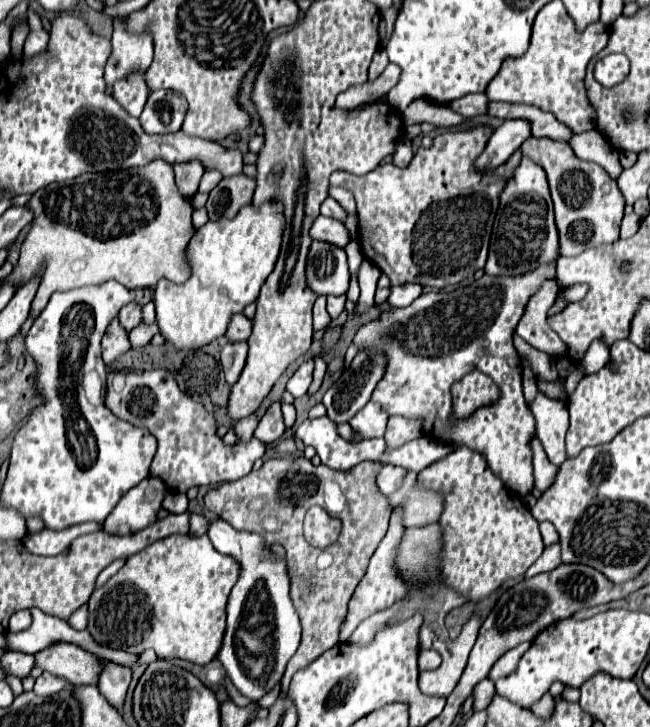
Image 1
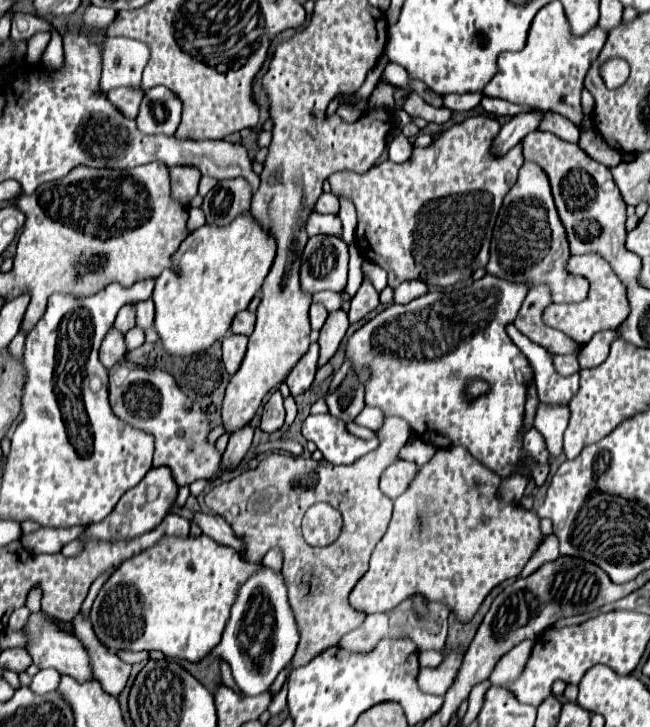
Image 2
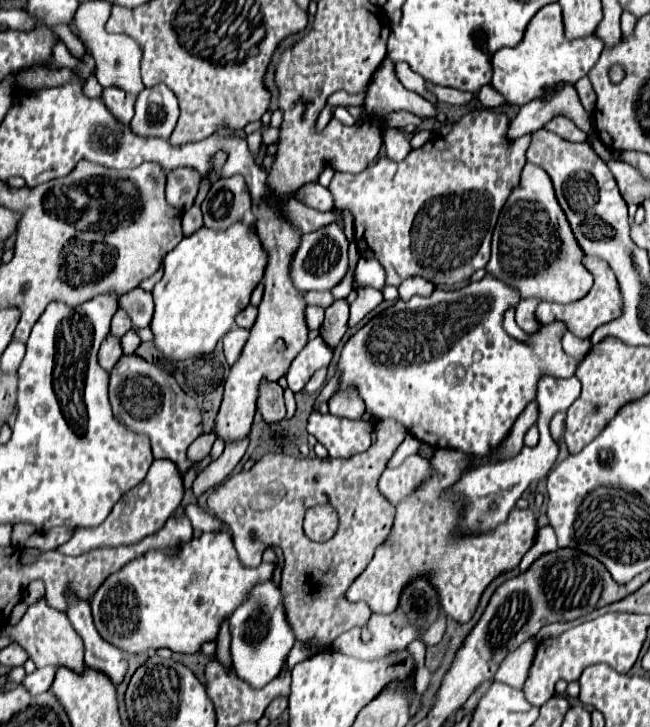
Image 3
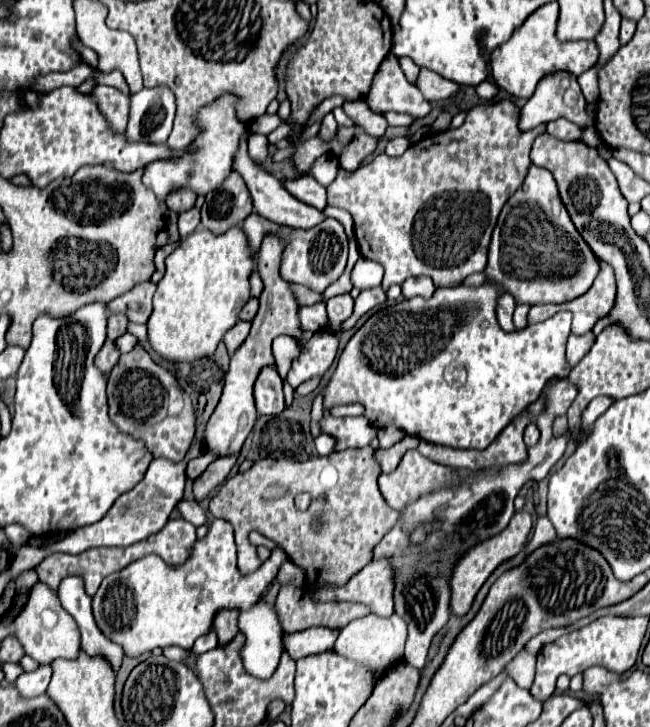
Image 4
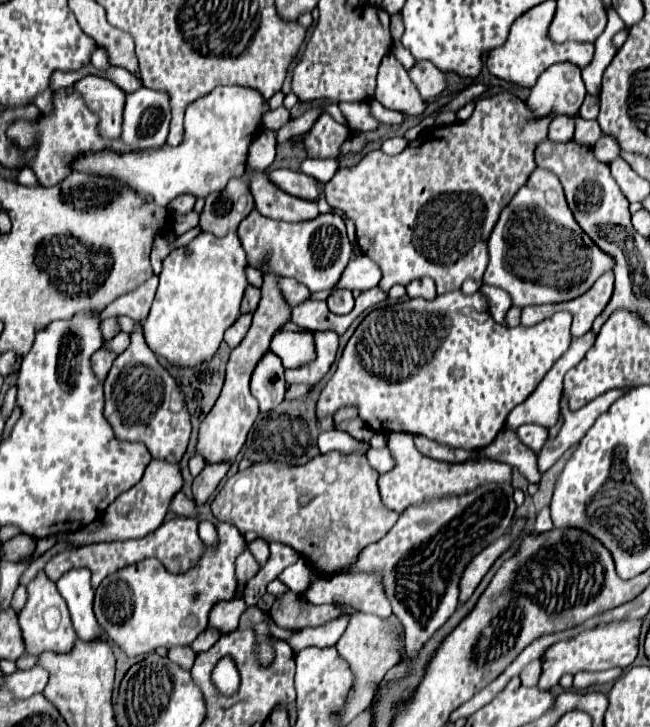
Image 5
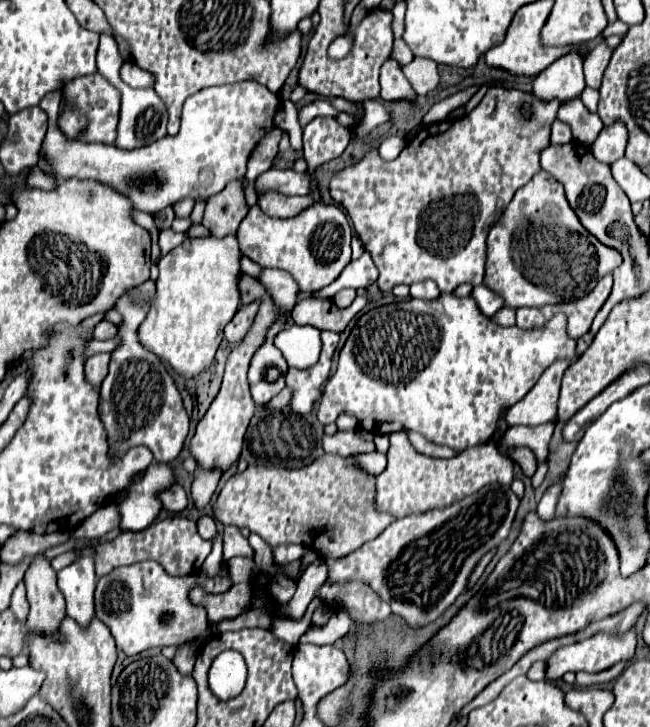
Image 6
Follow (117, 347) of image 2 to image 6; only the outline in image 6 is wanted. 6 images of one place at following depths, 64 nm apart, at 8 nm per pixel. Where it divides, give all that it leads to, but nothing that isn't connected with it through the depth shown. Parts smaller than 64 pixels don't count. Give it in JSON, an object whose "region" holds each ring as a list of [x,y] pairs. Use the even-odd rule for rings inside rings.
{"region":[[[94,354],[86,360],[86,376],[90,384],[100,386],[104,376],[108,374],[108,362],[110,362],[110,354]]]}

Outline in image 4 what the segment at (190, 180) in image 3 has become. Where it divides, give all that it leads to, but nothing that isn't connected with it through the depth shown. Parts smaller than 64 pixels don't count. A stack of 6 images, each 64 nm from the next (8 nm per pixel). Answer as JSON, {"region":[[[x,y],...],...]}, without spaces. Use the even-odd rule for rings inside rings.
{"region":[[[176,188],[176,190],[172,190],[172,192],[168,194],[168,198],[166,198],[168,208],[170,208],[172,212],[178,212],[178,214],[190,210],[190,208],[194,206],[194,202],[196,202],[196,192],[190,190],[190,188]]]}

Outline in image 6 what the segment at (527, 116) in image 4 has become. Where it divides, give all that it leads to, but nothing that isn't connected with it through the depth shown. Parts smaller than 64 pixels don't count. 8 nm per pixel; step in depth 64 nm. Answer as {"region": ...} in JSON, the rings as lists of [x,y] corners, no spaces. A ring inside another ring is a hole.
{"region":[[[572,52],[536,76],[532,94],[542,102],[550,102],[554,98],[560,102],[570,102],[580,98],[584,88],[586,82],[582,74],[582,58]]]}

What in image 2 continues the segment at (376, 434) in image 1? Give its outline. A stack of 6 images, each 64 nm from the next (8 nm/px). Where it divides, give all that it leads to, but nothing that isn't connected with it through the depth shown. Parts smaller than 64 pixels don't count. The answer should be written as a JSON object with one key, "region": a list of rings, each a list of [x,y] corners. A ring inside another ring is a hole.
{"region":[[[366,406],[366,408],[354,418],[354,422],[356,422],[358,426],[364,426],[364,428],[372,430],[372,432],[376,434],[376,432],[382,428],[382,424],[384,424],[384,414],[382,414],[380,408]]]}

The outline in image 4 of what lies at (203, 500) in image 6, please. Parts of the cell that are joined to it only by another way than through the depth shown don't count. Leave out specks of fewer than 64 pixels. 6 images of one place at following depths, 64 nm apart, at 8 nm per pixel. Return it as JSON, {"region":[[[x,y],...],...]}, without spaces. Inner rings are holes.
{"region":[[[238,454],[220,456],[218,460],[214,460],[214,462],[194,480],[194,492],[196,492],[196,500],[198,500],[198,502],[200,502],[202,498],[206,498],[216,486],[220,486],[220,484],[228,478],[228,474],[230,474],[232,466],[236,464],[236,460],[238,460]]]}

